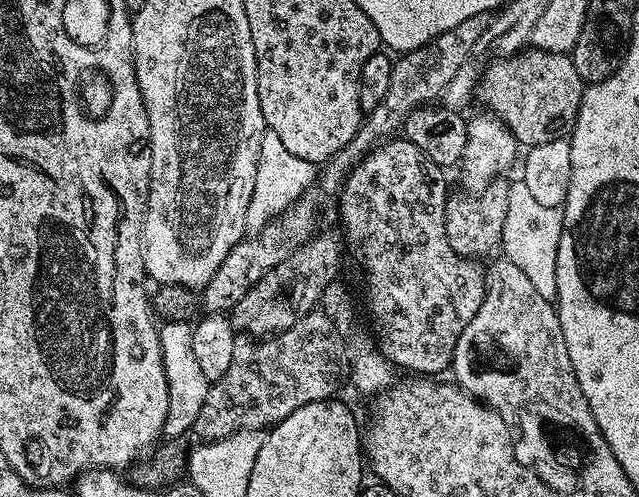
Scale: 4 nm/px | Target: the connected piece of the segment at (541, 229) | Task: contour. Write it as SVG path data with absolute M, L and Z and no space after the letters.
M521 181L510 183L508 189L508 213L504 217L500 251L505 258L517 265L536 288L540 297L557 300L556 293L556 253L560 253L560 233L562 232L562 207L543 205L532 197L528 185Z

